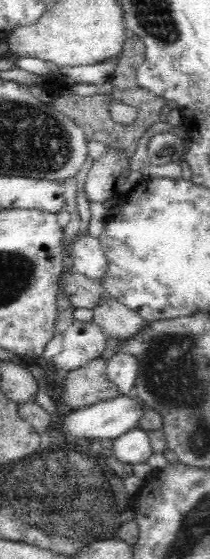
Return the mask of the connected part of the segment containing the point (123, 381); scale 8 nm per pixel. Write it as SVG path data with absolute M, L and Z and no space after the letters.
M120 351L108 359L106 377L118 385L122 394L128 394L130 388L136 386L138 366L138 357L128 351Z

